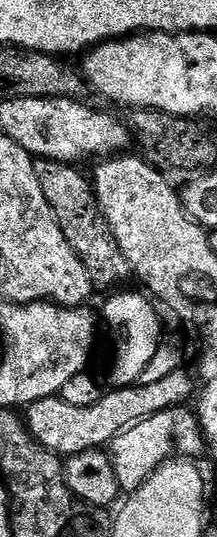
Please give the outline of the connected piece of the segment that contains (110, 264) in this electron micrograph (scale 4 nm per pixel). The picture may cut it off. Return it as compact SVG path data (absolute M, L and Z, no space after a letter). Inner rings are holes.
M37 158L34 162L38 185L42 185L42 194L46 201L50 201L50 209L54 209L54 217L62 229L62 237L66 237L78 261L82 261L93 288L116 289L124 285L119 283L130 279L132 270L126 257L122 257L122 249L118 249L118 241L114 241L114 233L110 233L110 225L96 203L96 192L92 189L89 176L83 175L80 170L79 166L59 163L53 159Z

